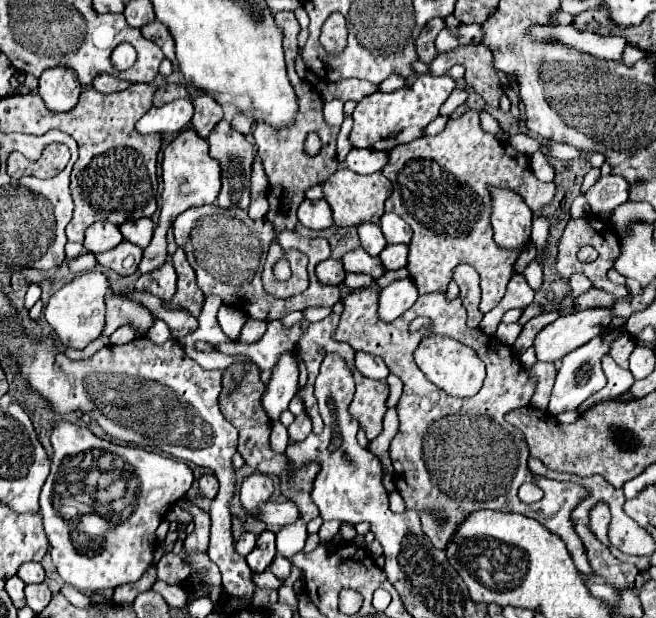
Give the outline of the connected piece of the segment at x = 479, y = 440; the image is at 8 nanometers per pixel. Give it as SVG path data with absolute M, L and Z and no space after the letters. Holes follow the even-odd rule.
M376 286L350 290L342 298L344 310L340 314L340 324L338 324L336 332L332 334L332 340L346 342L356 352L370 352L370 354L376 354L376 356L384 358L384 362L390 368L390 372L396 374L404 382L404 394L402 394L402 398L400 398L400 402L396 406L400 428L398 428L398 434L394 436L392 444L390 444L390 458L392 458L392 466L394 466L394 482L396 482L396 488L398 488L400 496L406 502L406 508L422 512L422 530L430 538L430 542L434 542L434 548L446 550L446 544L452 540L454 532L458 530L458 520L470 516L470 512L478 512L478 510L516 512L516 514L524 514L528 518L538 520L544 528L548 528L558 538L562 538L566 542L566 548L568 548L568 552L570 552L570 556L574 560L574 566L578 568L580 576L588 576L588 578L596 576L596 572L588 564L584 544L578 538L578 534L574 532L574 524L572 524L572 510L584 498L588 498L588 494L590 494L588 488L584 488L584 486L580 486L576 482L558 482L558 480L548 480L544 476L532 474L530 468L528 468L528 444L526 444L526 440L522 436L522 430L514 428L512 424L508 424L504 420L504 416L510 410L516 410L516 408L522 408L522 406L530 404L530 398L534 394L534 376L530 376L530 372L520 364L520 360L512 352L512 348L502 344L494 336L486 336L478 328L468 328L466 326L466 310L464 310L460 298L448 300L446 292L430 292L430 294L420 296L416 300L416 304L410 310L406 310L398 320L382 322L378 318L378 296L380 296L380 292L376 290ZM416 316L428 316L432 320L430 328L446 328L446 336L452 336L458 342L474 348L474 352L478 352L480 360L486 364L486 380L484 380L482 390L476 396L472 396L472 398L448 396L446 392L442 392L438 386L434 386L420 372L420 368L416 366L416 362L412 358L412 352L416 350L418 342L422 340L424 330L422 332L414 332L414 334L408 332L408 324ZM524 482L534 482L536 486L540 486L544 490L544 498L538 504L524 504L524 502L520 502L518 488ZM430 510L444 510L444 512L448 512L448 522L444 526L438 526L436 520L428 514Z

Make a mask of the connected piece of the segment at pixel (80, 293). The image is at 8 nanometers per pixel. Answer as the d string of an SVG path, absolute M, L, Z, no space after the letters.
M88 272L82 274L80 278L68 282L64 288L60 288L50 302L44 308L44 318L46 322L54 328L58 340L66 348L76 348L82 350L86 348L92 340L96 340L102 334L104 328L104 296L110 292L110 284L104 274L98 272Z

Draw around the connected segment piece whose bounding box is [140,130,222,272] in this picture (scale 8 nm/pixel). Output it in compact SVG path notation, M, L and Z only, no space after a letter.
M184 130L180 132L166 148L164 148L164 160L162 160L162 212L160 212L160 222L154 230L154 236L150 240L150 246L142 250L142 262L140 262L140 272L152 272L166 262L166 230L172 226L174 218L182 214L186 208L202 206L202 204L214 204L218 198L218 192L222 188L222 178L220 178L220 168L218 160L210 158L208 154L208 142L200 138L194 130Z

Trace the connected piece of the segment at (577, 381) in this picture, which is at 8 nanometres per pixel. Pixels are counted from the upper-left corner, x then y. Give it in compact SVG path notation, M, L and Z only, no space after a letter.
M624 326L610 328L606 334L596 336L588 344L572 350L568 356L562 358L562 366L558 370L558 376L556 376L552 398L550 398L550 404L548 404L548 412L552 412L556 416L556 414L562 414L562 412L568 412L568 410L578 410L578 406L586 398L590 398L596 390L606 386L606 376L602 372L602 356L606 356L610 352L610 344L618 338L620 330L624 330Z

